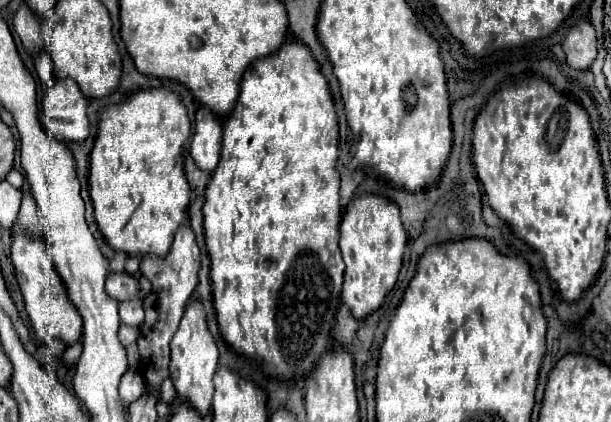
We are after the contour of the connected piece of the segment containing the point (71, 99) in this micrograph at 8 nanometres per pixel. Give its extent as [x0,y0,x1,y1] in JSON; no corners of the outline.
[41,80,89,142]

